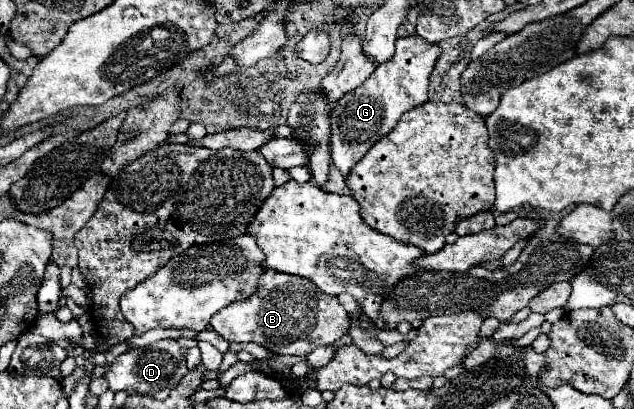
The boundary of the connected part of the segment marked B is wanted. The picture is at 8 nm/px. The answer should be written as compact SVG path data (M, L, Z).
M267 269L259 279L259 293L215 313L211 327L233 343L259 343L279 355L309 355L321 343L335 343L349 331L349 315L335 295L325 295L315 283Z

